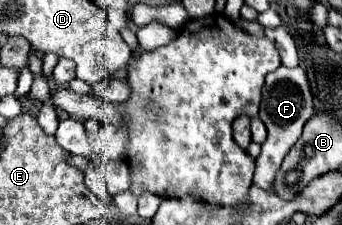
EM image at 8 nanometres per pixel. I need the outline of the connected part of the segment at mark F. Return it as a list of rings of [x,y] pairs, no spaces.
[[[279,67],[277,71],[271,71],[267,75],[263,93],[261,93],[261,105],[259,105],[259,119],[267,127],[267,141],[261,145],[261,155],[257,159],[257,169],[255,169],[255,177],[253,177],[253,183],[257,187],[271,193],[271,185],[273,185],[275,173],[279,171],[279,167],[283,163],[283,157],[289,153],[291,145],[299,139],[303,125],[307,123],[307,119],[313,113],[315,113],[313,95],[309,89],[307,75],[301,67],[293,67],[293,69]]]

